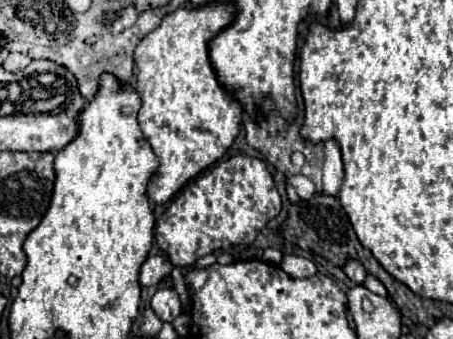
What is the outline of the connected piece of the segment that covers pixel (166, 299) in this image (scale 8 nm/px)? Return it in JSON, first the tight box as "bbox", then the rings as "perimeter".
{"bbox":[150,288,182,322],"perimeter":[[[162,288],[158,290],[152,300],[150,300],[152,310],[156,312],[156,316],[162,322],[172,322],[176,316],[182,314],[182,306],[180,306],[180,298],[174,292],[174,288]]]}

